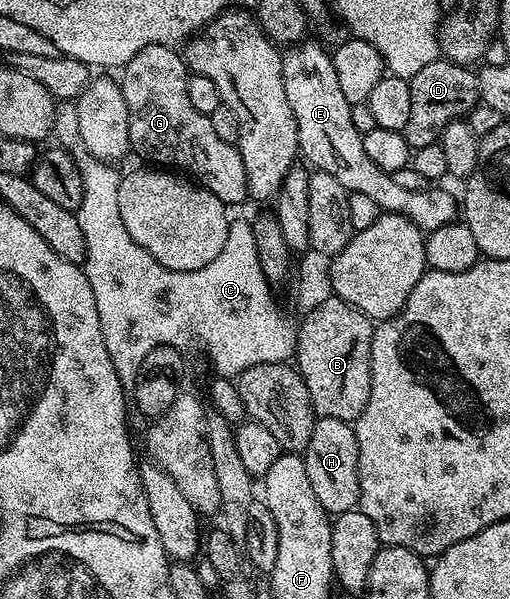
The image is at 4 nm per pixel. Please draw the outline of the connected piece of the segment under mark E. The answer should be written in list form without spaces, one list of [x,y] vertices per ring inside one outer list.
[[[304,41],[288,46],[282,52],[281,60],[285,97],[289,97],[289,109],[293,109],[293,117],[297,121],[299,150],[314,170],[337,177],[349,193],[365,193],[365,197],[370,197],[380,212],[404,215],[424,233],[456,222],[461,211],[460,204],[456,196],[454,199],[445,188],[439,187],[443,185],[424,185],[416,191],[404,189],[393,181],[390,173],[377,169],[377,165],[369,161],[362,134],[357,125],[353,125],[353,104],[345,101],[345,93],[341,93],[337,69],[328,48],[318,41]]]

